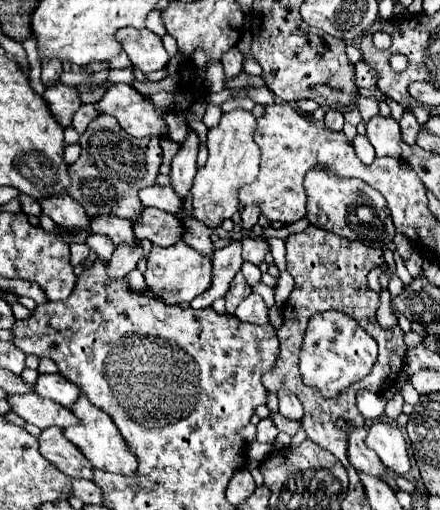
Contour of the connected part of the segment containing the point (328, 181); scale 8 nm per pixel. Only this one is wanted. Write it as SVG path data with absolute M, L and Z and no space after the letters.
M312 169L304 177L304 189L306 219L312 225L328 229L350 241L362 241L364 245L380 249L386 249L386 245L394 239L396 231L386 207L386 199L364 181L358 181L354 177L334 177L334 173L326 173L326 169Z

